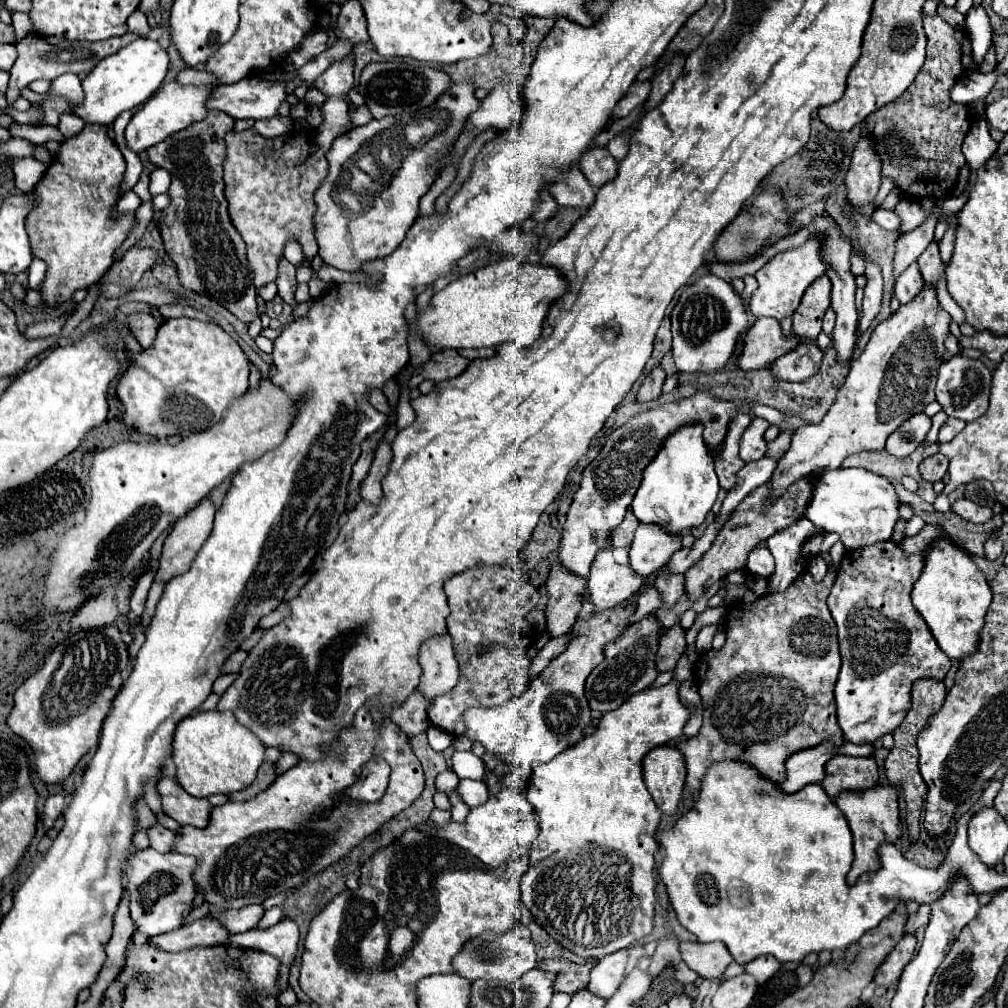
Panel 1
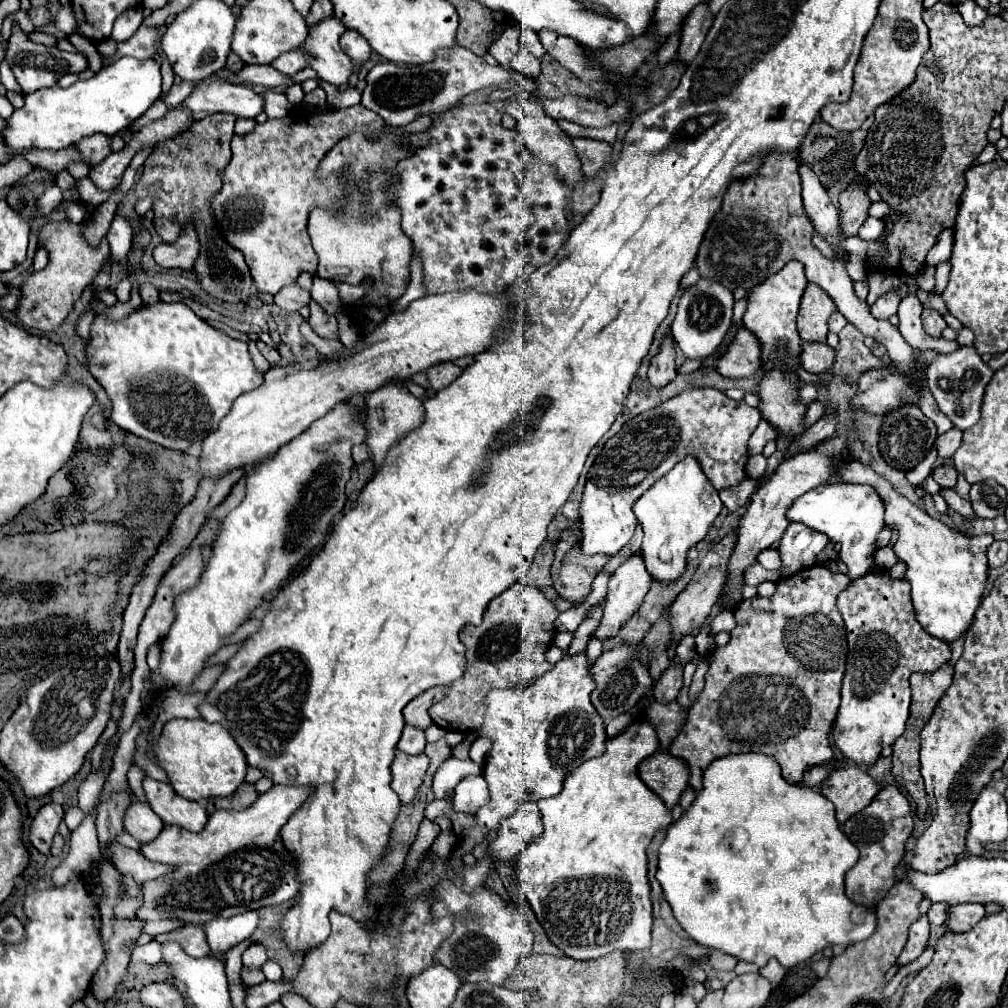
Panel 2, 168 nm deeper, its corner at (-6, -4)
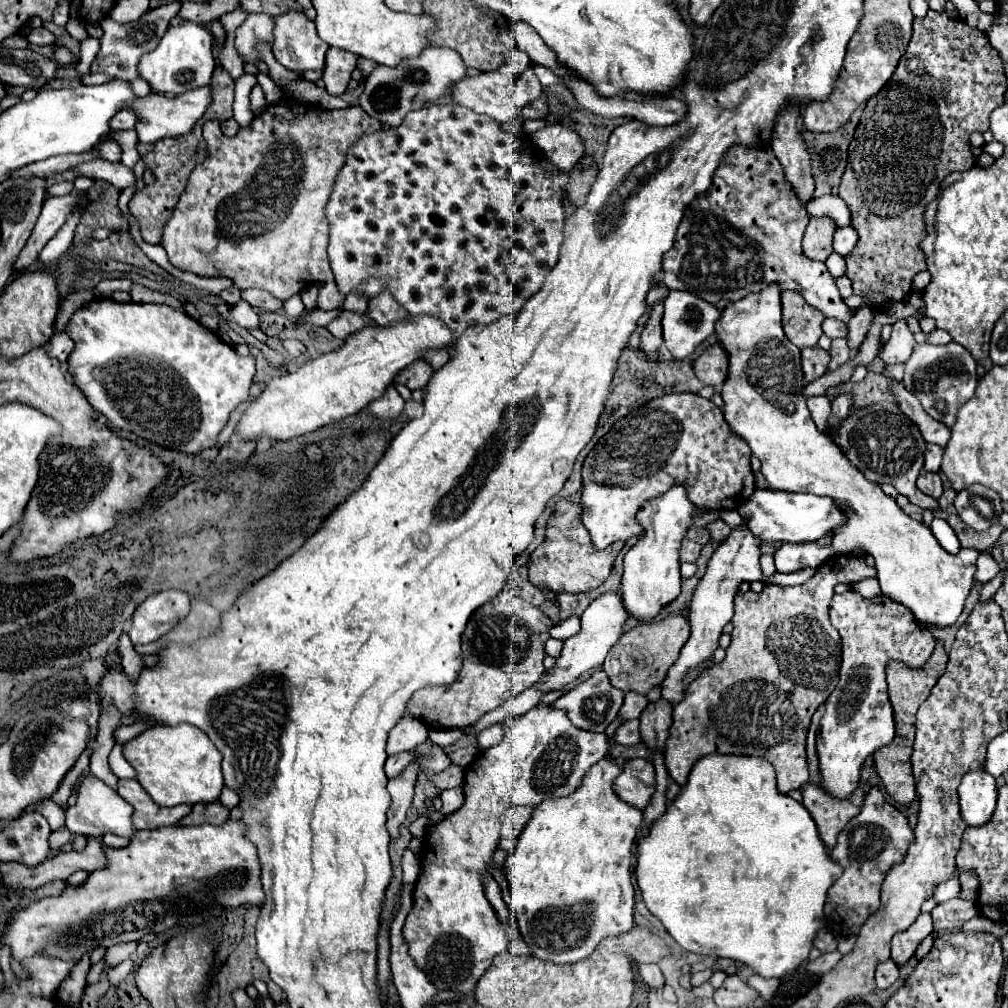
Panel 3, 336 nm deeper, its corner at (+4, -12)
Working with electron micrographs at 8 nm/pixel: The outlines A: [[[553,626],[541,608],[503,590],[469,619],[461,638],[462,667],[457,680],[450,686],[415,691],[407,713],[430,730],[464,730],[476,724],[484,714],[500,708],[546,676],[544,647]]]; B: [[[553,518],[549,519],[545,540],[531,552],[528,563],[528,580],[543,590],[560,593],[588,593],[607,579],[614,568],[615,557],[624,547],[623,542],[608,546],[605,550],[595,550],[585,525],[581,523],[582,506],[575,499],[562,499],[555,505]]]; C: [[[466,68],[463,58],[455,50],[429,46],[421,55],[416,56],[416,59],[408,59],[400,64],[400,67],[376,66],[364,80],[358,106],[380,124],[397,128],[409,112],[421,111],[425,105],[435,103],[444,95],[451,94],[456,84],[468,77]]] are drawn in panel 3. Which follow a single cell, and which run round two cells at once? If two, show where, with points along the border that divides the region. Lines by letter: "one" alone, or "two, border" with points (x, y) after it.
A: one
B: one
C: one

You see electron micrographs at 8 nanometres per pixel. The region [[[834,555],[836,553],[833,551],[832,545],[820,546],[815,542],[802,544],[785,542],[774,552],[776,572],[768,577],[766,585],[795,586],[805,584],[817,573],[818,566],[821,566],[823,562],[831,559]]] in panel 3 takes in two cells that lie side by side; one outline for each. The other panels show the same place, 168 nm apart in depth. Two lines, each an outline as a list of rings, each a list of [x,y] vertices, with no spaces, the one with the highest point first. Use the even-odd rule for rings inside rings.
[[[815,542],[781,544],[774,552],[774,563],[779,573],[792,573],[807,567],[818,568],[836,555],[831,546],[820,546]]]
[[[807,567],[792,573],[779,573],[776,571],[771,577],[768,577],[766,585],[795,586],[805,584],[807,580],[813,578],[813,575],[817,573],[817,569],[818,568]]]

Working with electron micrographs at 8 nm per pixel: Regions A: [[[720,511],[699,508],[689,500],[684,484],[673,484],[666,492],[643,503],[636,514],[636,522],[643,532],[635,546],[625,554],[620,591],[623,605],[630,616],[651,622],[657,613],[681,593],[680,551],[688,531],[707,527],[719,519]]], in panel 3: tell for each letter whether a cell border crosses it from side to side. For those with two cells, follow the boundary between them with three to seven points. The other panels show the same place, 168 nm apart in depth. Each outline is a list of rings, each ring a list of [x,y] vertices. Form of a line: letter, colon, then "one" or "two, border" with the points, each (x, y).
A: one

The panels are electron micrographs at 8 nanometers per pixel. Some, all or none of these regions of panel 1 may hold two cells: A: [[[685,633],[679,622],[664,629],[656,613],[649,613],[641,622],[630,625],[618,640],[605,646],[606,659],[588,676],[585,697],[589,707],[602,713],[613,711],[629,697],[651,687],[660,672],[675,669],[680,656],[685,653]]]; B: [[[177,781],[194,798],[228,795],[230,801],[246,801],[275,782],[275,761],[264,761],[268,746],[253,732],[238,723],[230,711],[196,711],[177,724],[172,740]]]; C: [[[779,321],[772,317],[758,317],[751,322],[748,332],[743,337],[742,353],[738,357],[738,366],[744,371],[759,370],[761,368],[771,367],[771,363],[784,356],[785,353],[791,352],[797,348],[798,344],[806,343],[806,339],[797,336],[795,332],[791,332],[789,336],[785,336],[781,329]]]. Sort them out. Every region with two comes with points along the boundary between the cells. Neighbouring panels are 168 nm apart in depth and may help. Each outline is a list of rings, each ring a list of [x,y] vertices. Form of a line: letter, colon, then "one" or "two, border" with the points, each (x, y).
A: two, border (664, 629), (658, 640), (655, 660), (659, 673)
B: two, border (264, 761), (259, 766), (254, 780), (248, 786), (238, 791), (232, 791), (228, 795)
C: one

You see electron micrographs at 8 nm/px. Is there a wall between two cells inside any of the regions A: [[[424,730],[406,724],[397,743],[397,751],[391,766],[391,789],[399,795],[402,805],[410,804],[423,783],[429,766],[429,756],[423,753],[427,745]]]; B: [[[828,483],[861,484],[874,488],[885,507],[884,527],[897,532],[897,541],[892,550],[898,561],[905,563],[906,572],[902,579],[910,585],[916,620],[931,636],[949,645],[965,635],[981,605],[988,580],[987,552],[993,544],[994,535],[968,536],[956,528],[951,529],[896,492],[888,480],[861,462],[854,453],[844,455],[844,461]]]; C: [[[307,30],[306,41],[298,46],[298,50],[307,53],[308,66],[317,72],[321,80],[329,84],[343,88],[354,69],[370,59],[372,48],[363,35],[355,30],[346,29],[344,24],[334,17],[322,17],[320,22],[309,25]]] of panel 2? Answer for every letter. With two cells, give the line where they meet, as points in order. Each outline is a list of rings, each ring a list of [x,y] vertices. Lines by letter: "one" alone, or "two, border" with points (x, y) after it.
A: two, border (397, 751), (410, 754), (422, 753)
B: one
C: two, border (346, 29), (339, 38), (339, 45), (356, 66)

